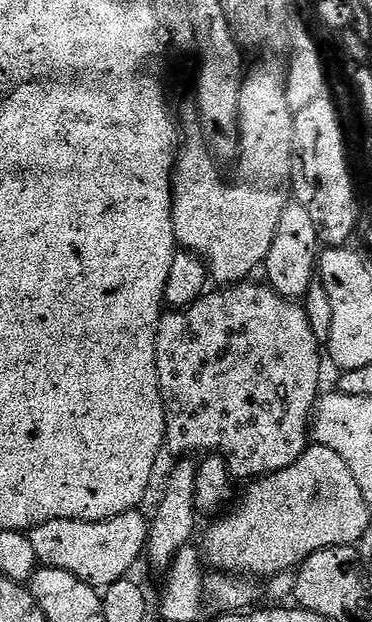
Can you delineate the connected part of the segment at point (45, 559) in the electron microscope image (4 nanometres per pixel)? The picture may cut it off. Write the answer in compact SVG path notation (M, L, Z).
M140 511L123 513L108 521L50 519L33 525L28 538L34 543L34 555L38 555L43 568L70 571L70 575L88 585L107 587L125 580L136 560L145 556L149 524L149 518L143 517Z

